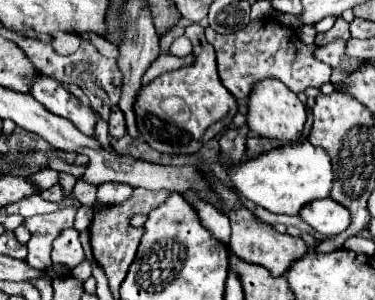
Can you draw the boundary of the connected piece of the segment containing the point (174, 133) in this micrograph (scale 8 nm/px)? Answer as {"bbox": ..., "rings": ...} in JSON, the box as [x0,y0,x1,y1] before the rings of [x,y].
{"bbox":[134,24,236,154],"rings":[[[190,24],[184,36],[192,42],[194,64],[182,66],[174,72],[160,74],[150,84],[142,86],[136,102],[134,114],[140,138],[152,148],[168,154],[194,154],[202,146],[202,140],[210,140],[222,132],[236,114],[236,100],[222,86],[216,72],[216,52],[204,38],[204,28],[200,24]]]}

